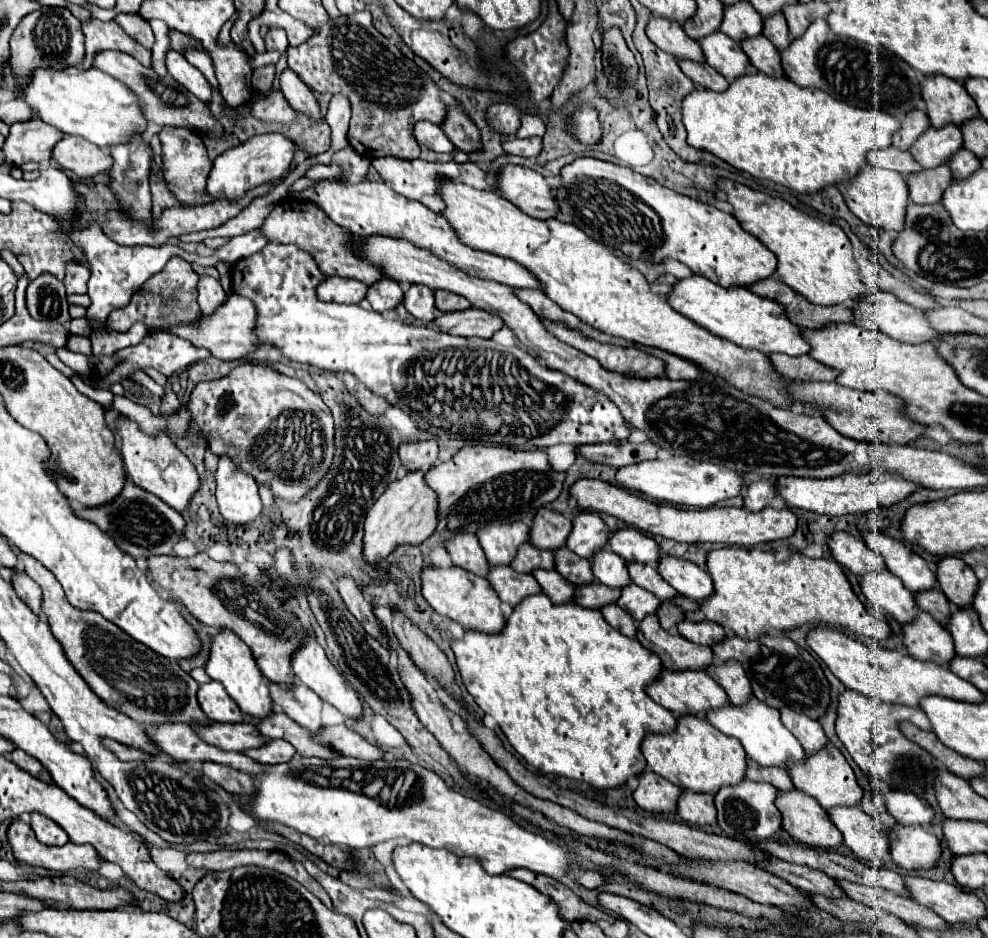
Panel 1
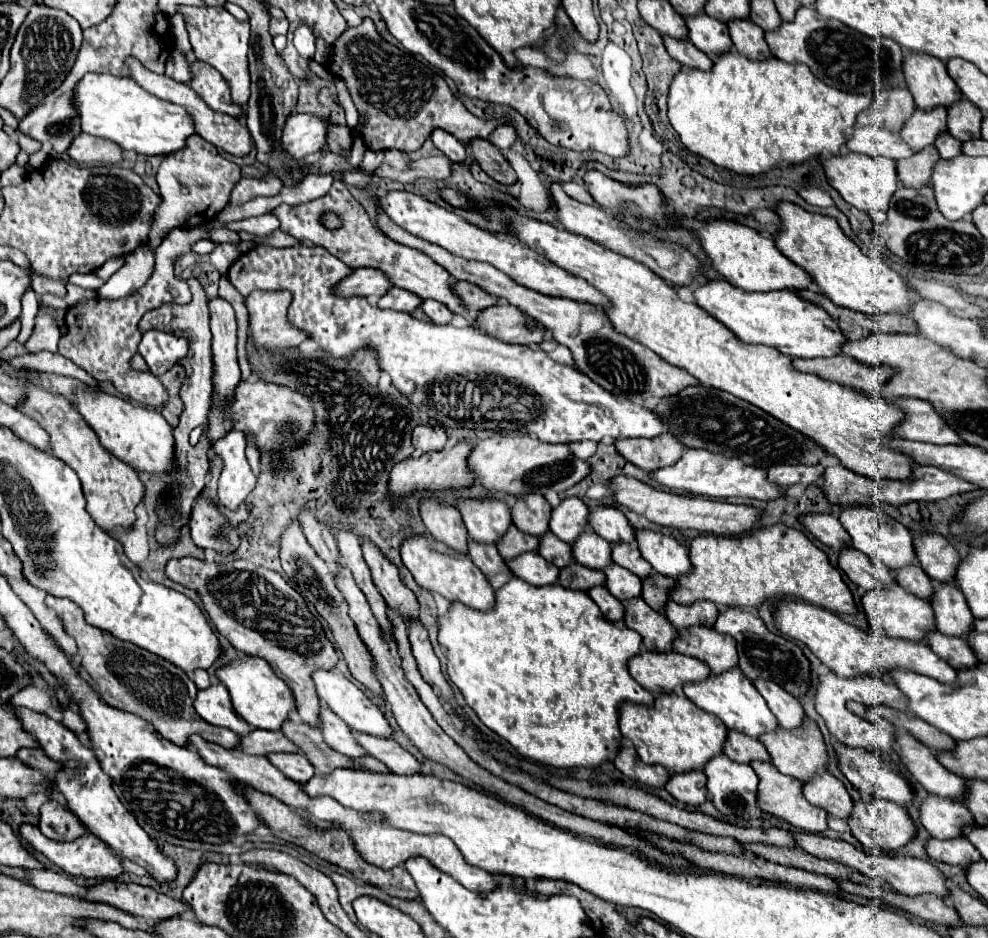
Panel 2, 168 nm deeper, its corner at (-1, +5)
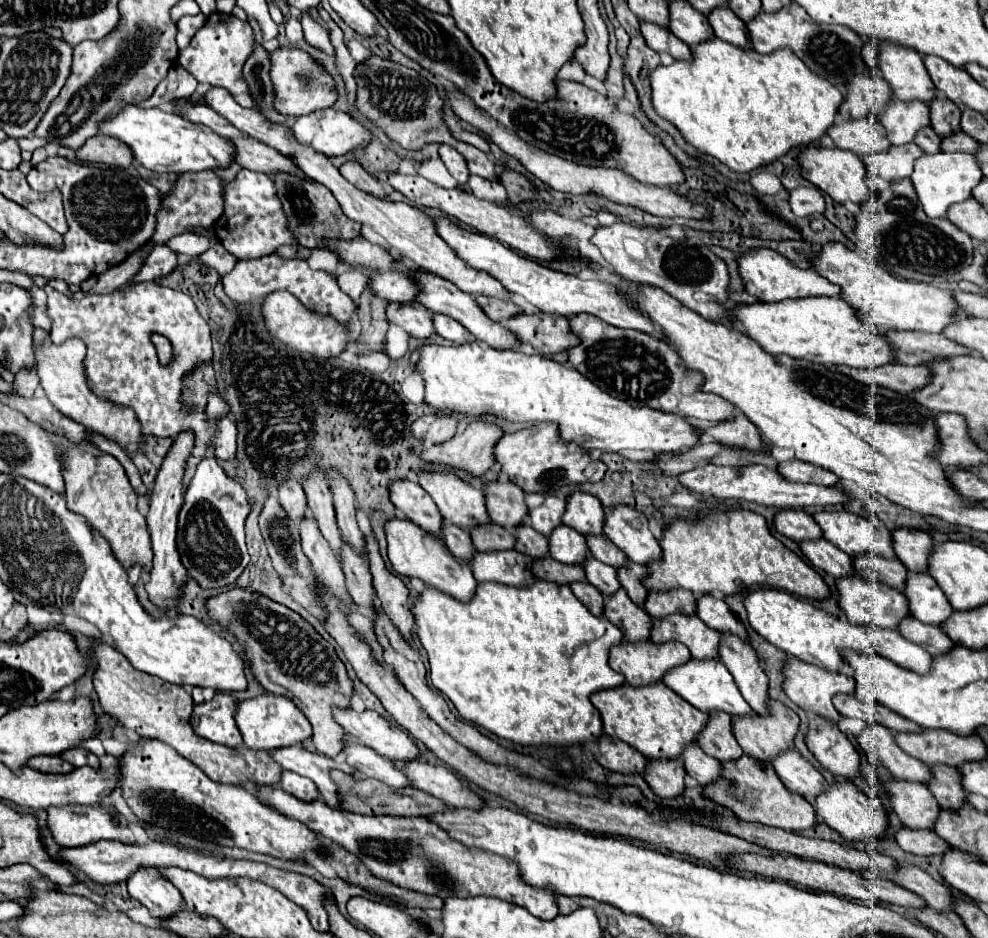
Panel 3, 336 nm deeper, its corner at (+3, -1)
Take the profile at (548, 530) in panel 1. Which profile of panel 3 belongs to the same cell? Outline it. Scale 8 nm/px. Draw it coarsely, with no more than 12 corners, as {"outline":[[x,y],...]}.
{"outline":[[513,482],[485,490],[495,524],[515,530],[527,522],[525,492]]}

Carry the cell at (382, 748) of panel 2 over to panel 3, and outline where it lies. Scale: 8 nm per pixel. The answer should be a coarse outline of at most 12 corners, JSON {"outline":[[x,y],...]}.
{"outline":[[395,762],[411,786],[447,806],[479,808],[453,770],[429,762]]}

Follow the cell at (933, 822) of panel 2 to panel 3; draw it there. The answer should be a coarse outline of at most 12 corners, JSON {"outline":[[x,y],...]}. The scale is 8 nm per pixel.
{"outline":[[893,780],[893,810],[911,830],[933,830],[941,806],[927,786]]}

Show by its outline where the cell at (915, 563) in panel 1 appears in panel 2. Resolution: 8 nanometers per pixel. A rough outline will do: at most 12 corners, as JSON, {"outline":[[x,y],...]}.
{"outline":[[845,506],[853,548],[889,570],[915,564],[911,532],[885,512]]}

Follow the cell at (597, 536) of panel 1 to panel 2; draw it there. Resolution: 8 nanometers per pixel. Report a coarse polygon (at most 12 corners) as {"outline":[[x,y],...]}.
{"outline":[[569,496],[553,508],[549,530],[575,542],[587,530],[589,510]]}

